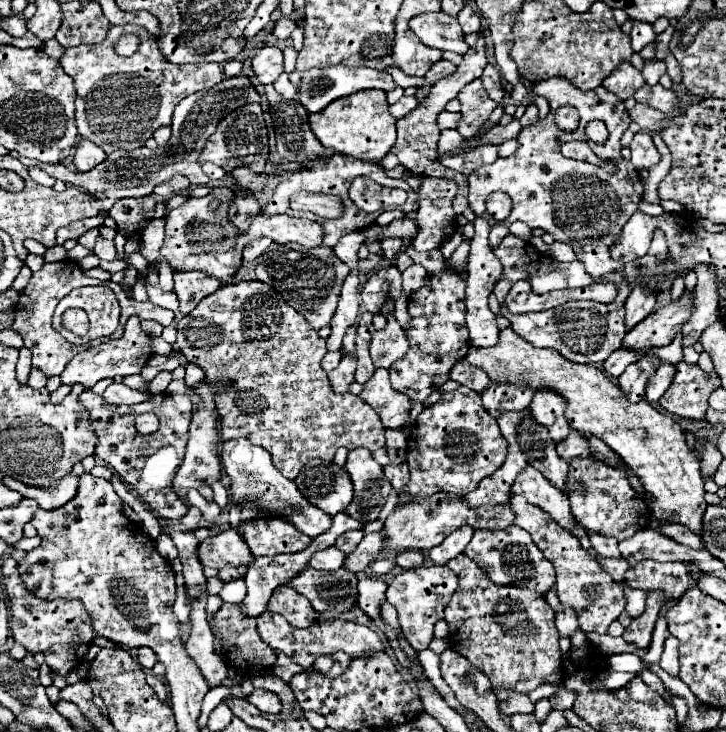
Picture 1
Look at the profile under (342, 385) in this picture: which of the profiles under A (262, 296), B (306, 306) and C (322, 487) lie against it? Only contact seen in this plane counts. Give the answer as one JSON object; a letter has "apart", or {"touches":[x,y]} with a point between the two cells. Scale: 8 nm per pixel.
{"A":{"touches":[332,388]},"B":"apart","C":"apart"}

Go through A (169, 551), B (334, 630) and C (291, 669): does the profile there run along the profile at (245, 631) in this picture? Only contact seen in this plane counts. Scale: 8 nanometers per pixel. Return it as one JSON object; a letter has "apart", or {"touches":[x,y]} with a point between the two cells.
{"A":"apart","B":{"touches":[261,637]},"C":{"touches":[275,660]}}

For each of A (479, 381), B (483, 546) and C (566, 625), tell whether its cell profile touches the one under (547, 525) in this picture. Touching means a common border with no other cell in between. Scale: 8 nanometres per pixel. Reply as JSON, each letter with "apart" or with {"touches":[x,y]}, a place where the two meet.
{"A":"apart","B":{"touches":[540,551]},"C":{"touches":[574,613]}}

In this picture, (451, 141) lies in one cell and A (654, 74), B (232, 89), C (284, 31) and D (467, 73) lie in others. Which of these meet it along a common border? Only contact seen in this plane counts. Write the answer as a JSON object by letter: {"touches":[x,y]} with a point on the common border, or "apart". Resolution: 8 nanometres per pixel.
{"A":"apart","B":"apart","C":"apart","D":{"touches":[442,163]}}

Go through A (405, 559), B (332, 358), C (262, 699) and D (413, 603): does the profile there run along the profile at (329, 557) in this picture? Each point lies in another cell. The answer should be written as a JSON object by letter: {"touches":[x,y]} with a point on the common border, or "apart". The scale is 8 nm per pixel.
{"A":"apart","B":"apart","C":"apart","D":"apart"}

